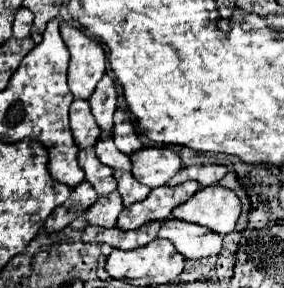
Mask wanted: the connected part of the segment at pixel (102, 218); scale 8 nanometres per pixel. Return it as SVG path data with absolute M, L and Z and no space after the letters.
M111 192L107 196L97 198L97 202L85 212L85 220L91 226L113 228L121 210L123 210L123 204L121 204L119 192Z

